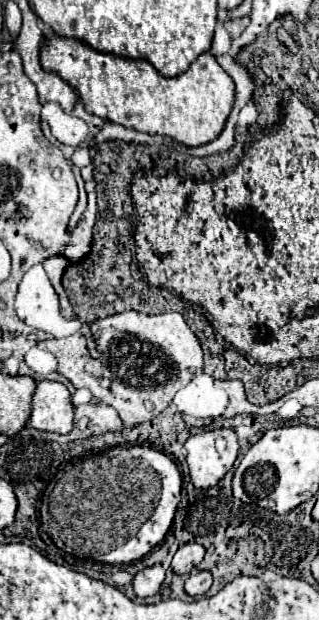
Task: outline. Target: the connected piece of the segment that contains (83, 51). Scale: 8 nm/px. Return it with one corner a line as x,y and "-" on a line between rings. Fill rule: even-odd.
55,36
43,42
41,64
45,70
57,72
79,92
87,114
139,132
169,136
185,146
203,146
215,140
223,132
233,108
233,80
211,52
203,52
181,76
165,78
147,60
101,54
75,38

